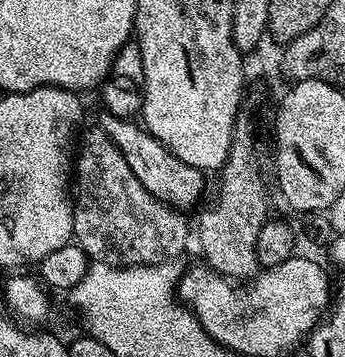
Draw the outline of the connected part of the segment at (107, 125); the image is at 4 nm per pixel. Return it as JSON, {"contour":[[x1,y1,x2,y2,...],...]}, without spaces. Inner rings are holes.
{"contour":[[104,117,101,128,117,144,121,156,125,156,125,164,133,168,133,176,141,180,141,188,149,192,157,200,167,206,173,206,180,212,187,212,190,206,200,205,199,197,203,194,207,182,204,171,193,168,193,164,185,164,185,160,177,160,161,140,157,140,138,121,129,118]]}

